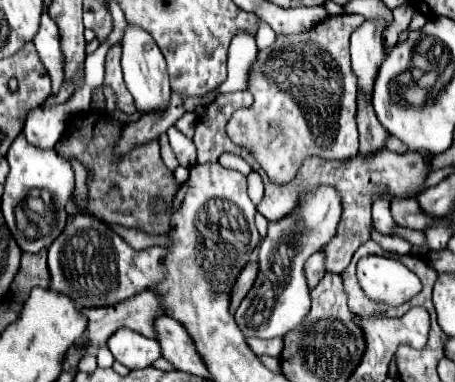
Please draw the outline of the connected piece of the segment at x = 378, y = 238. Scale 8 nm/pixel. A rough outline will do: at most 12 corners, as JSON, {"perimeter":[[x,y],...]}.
{"perimeter":[[372,229],[372,241],[386,251],[406,255],[412,245],[402,237],[384,237]]}

